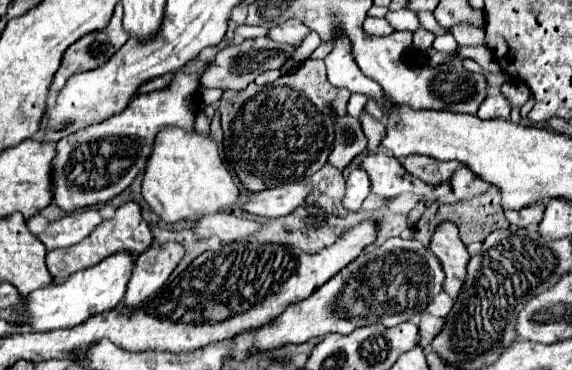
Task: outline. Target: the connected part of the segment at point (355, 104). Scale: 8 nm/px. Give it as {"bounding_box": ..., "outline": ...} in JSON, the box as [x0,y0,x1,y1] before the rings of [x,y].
{"bounding_box":[347,95,367,119],"outline":[[[351,95],[349,105],[347,105],[347,113],[353,115],[355,119],[359,119],[361,113],[363,113],[363,109],[365,109],[365,103],[367,103],[365,95]]]}

